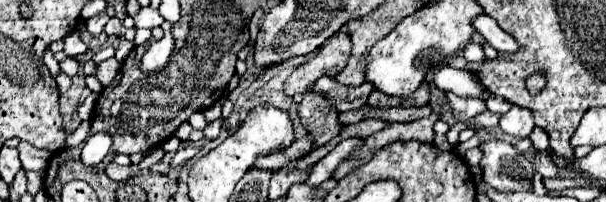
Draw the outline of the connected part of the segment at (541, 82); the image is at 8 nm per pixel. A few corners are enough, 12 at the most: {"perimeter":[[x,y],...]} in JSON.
{"perimeter":[[534,72],[526,78],[526,88],[536,96],[546,86],[546,74]]}

